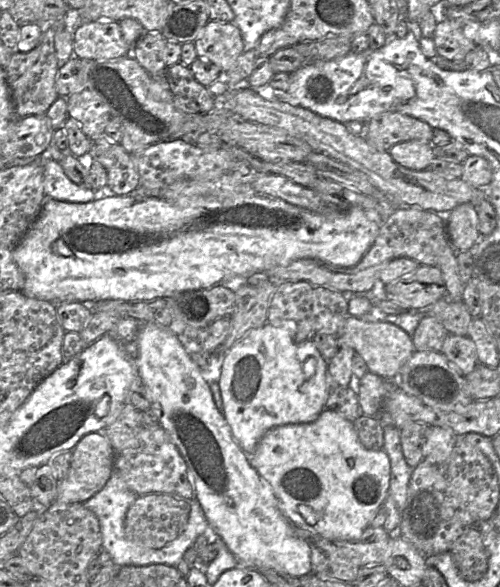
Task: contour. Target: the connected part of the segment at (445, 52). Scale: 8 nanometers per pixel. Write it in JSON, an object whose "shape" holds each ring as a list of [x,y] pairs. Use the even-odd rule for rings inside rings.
{"shape":[[[447,18],[439,19],[432,38],[437,54],[449,61],[464,60],[467,53],[478,47],[463,34],[459,21]]]}

